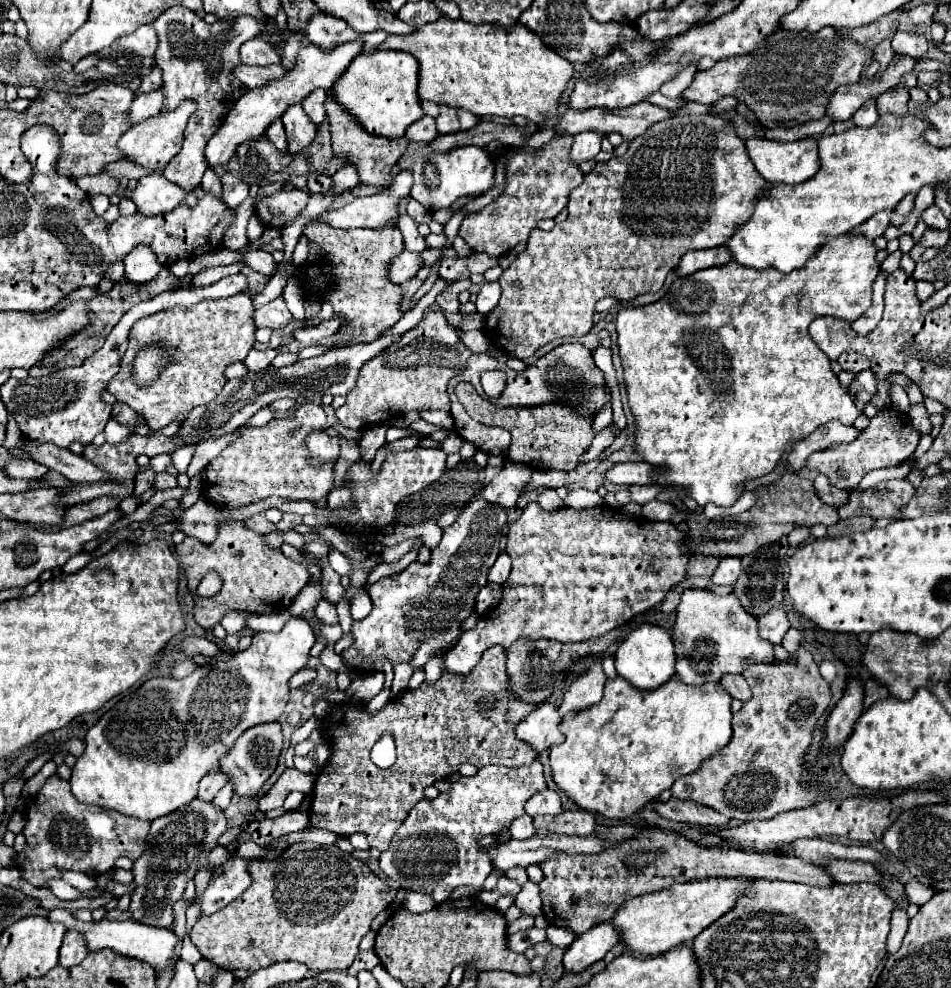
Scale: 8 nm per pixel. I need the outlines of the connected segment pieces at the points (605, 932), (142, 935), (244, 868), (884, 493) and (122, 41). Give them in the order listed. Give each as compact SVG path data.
M601 922L593 926L589 932L575 938L575 942L567 948L563 964L569 972L581 972L587 966L591 966L597 960L603 960L603 956L619 944L621 936L615 930L611 922Z
M55 908L47 912L47 920L51 922L63 922L67 930L77 930L83 940L85 946L91 952L99 952L103 948L109 948L117 954L129 956L129 958L137 958L141 962L147 962L149 966L153 966L157 972L163 972L167 968L167 964L173 964L173 972L175 972L175 962L179 960L175 956L175 946L177 946L177 936L173 930L163 930L163 928L155 928L155 926L145 926L133 920L123 920L123 922L111 922L111 920L101 920L101 922L81 922L77 920L69 910L65 908Z
M229 852L229 858L221 864L221 874L201 894L195 894L193 902L199 902L201 914L213 914L235 900L249 884L249 860L239 858L237 852Z
M891 480L883 484L881 490L877 490L869 500L861 494L851 496L849 504L839 508L841 518L853 518L853 516L871 516L871 518L897 518L899 510L907 506L911 500L915 488L907 480Z
M141 26L137 32L127 34L125 38L119 38L109 50L99 52L101 62L97 64L97 70L103 76L145 76L155 66L155 50L157 50L159 38L153 30L153 26Z

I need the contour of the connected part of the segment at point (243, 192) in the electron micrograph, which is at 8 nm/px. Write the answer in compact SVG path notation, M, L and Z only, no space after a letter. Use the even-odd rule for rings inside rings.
M225 172L221 176L221 182L223 182L223 198L229 208L237 208L249 196L249 186L239 178L235 178L231 172Z

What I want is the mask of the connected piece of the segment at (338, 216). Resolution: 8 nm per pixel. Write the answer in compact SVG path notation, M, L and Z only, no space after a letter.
M401 170L391 188L367 198L355 198L339 210L323 212L317 220L333 224L333 228L381 228L399 220L399 198L409 196L411 186L411 170Z

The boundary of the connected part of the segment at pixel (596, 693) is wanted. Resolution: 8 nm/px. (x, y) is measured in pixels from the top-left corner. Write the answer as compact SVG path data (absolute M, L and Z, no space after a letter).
M595 660L591 670L585 672L583 676L579 676L569 686L569 690L565 692L563 702L559 706L559 714L567 716L569 712L581 712L581 710L595 706L603 698L603 686L605 686L605 674L603 674L601 662Z

